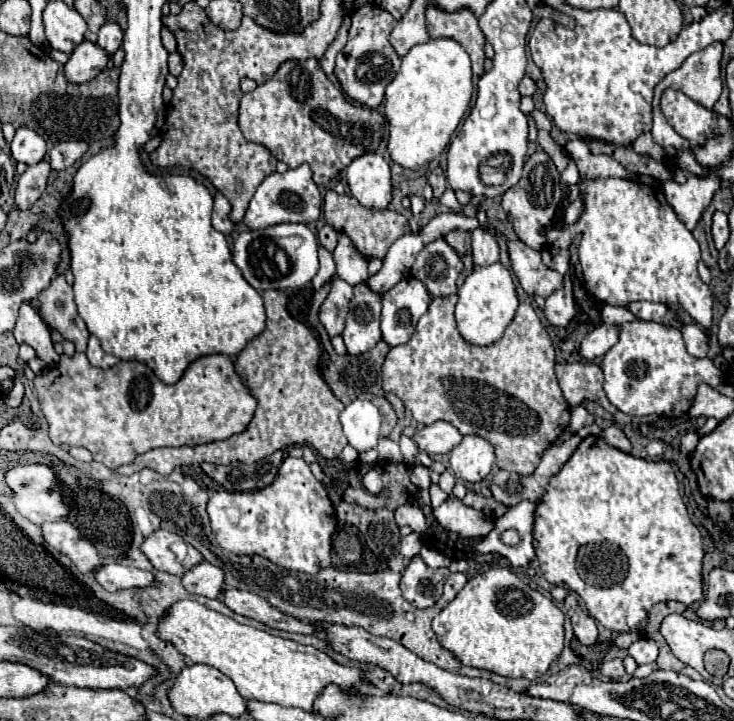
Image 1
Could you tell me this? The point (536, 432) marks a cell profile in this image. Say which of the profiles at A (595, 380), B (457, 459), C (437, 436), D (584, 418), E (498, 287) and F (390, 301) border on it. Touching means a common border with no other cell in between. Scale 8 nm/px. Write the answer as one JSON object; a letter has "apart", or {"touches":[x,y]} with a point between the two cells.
{"A":{"touches":[560,387]},"B":{"touches":[486,441]},"C":{"touches":[445,421]},"D":{"touches":[569,418]},"E":{"touches":[471,343]},"F":{"touches":[415,327]}}

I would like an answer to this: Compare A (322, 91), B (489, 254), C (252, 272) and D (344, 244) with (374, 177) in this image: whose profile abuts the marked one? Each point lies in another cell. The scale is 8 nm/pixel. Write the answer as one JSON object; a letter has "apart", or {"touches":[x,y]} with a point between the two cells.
{"A":{"touches":[358,157]},"B":"apart","C":"apart","D":"apart"}

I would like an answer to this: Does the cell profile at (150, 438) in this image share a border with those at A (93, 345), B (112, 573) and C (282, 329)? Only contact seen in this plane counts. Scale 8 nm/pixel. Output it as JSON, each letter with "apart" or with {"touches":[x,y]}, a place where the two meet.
{"A":{"touches":[99,367]},"B":"apart","C":{"touches":[211,441]}}

